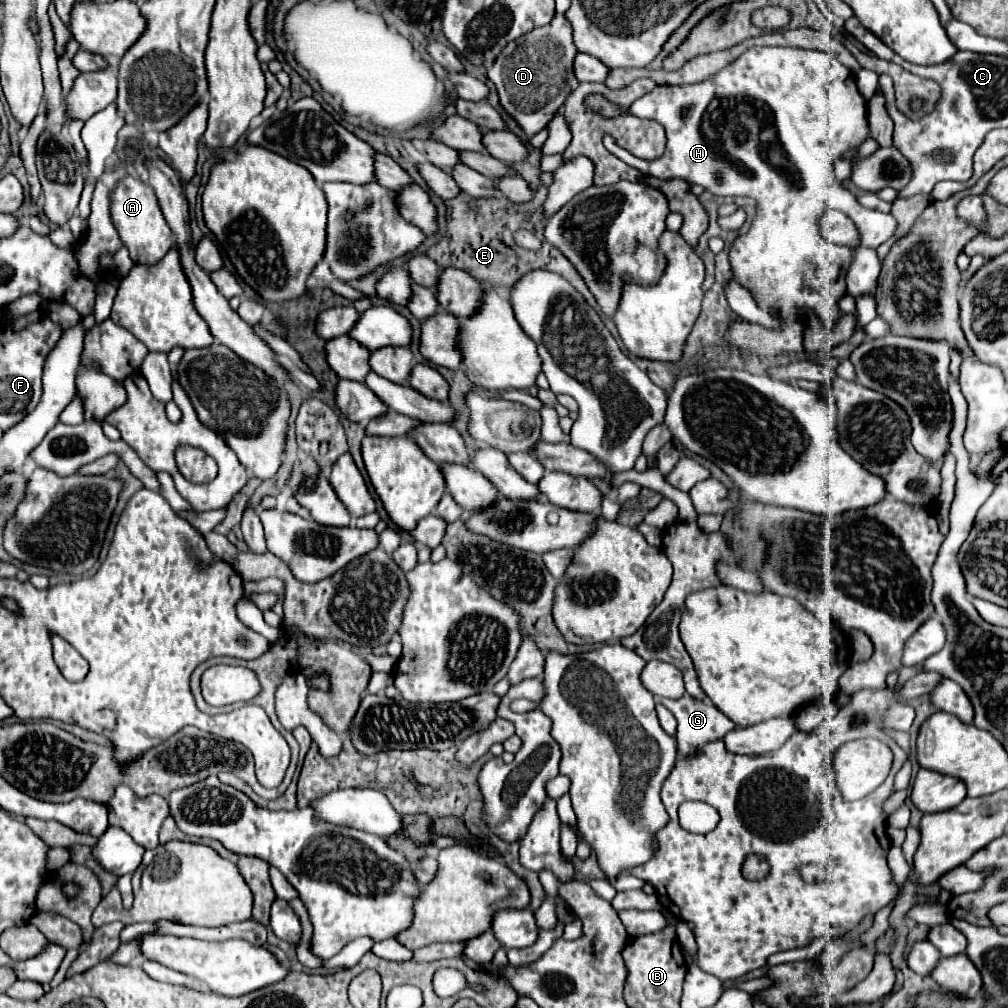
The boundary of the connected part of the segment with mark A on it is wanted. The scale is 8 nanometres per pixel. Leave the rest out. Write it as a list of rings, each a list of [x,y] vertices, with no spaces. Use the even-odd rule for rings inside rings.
[[[127,174],[115,184],[115,188],[111,190],[111,218],[121,236],[123,246],[129,250],[131,260],[135,264],[153,266],[175,246],[173,232],[169,230],[169,226],[161,214],[153,188],[139,178],[133,178]]]

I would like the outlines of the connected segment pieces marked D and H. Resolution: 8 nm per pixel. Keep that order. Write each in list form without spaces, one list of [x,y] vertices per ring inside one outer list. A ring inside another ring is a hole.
[[[557,14],[553,22],[549,22],[549,26],[531,30],[529,34],[525,34],[525,38],[513,42],[513,46],[507,46],[501,52],[501,58],[497,58],[497,62],[489,68],[487,76],[491,76],[497,86],[503,110],[519,124],[519,128],[527,136],[541,132],[565,102],[565,78],[573,70],[575,54],[577,50],[571,38],[571,26],[569,22],[565,22],[563,14]],[[553,70],[557,70],[557,74],[553,74]]]
[[[753,46],[749,48],[745,54],[741,54],[735,62],[731,62],[729,66],[725,66],[719,74],[713,74],[711,78],[703,80],[703,82],[697,82],[697,84],[683,84],[683,86],[655,86],[645,98],[639,98],[635,100],[631,106],[629,106],[629,112],[637,118],[659,118],[659,124],[665,128],[665,134],[667,134],[667,148],[665,148],[665,156],[657,158],[657,160],[637,160],[635,156],[631,156],[627,150],[619,148],[615,144],[613,138],[605,138],[605,148],[617,156],[619,160],[623,160],[625,164],[637,168],[641,174],[647,174],[647,176],[655,176],[659,180],[669,180],[669,178],[681,178],[689,184],[699,184],[703,186],[707,192],[711,192],[713,196],[751,196],[757,200],[759,204],[759,210],[757,210],[756,216],[752,222],[752,226],[747,234],[739,236],[735,242],[733,242],[733,248],[731,248],[731,254],[729,254],[729,260],[731,260],[731,266],[733,266],[733,272],[737,276],[737,280],[749,288],[755,296],[757,296],[757,302],[761,304],[763,310],[771,312],[777,320],[781,320],[783,328],[781,332],[771,332],[759,324],[749,324],[749,322],[741,322],[741,324],[735,324],[731,326],[729,334],[727,334],[727,340],[739,348],[745,348],[745,350],[751,350],[755,354],[761,354],[761,356],[775,356],[779,352],[783,352],[787,346],[789,348],[797,348],[797,342],[799,342],[799,350],[795,352],[801,352],[803,350],[803,328],[799,322],[803,322],[805,326],[805,316],[807,314],[817,314],[819,318],[823,318],[825,322],[829,324],[835,324],[837,318],[841,316],[841,310],[837,308],[837,300],[845,294],[845,274],[847,274],[847,268],[849,268],[849,262],[851,262],[851,252],[845,248],[845,246],[833,246],[829,240],[821,238],[821,230],[819,230],[819,222],[821,222],[821,216],[825,210],[841,210],[843,214],[851,216],[853,224],[857,226],[859,234],[861,234],[861,244],[867,246],[867,248],[877,248],[881,242],[885,242],[887,238],[893,236],[895,232],[895,220],[891,214],[883,214],[883,212],[877,212],[877,210],[869,210],[869,208],[863,208],[857,198],[853,194],[849,194],[847,188],[843,188],[837,178],[835,178],[835,172],[833,172],[833,162],[845,152],[849,150],[851,146],[859,146],[867,134],[869,134],[869,128],[867,128],[867,122],[865,122],[865,114],[867,114],[867,104],[863,100],[863,96],[859,94],[857,86],[855,86],[855,74],[851,70],[847,70],[841,62],[837,62],[835,58],[831,58],[829,54],[821,52],[821,50],[803,50],[803,48],[795,48],[795,46]]]

